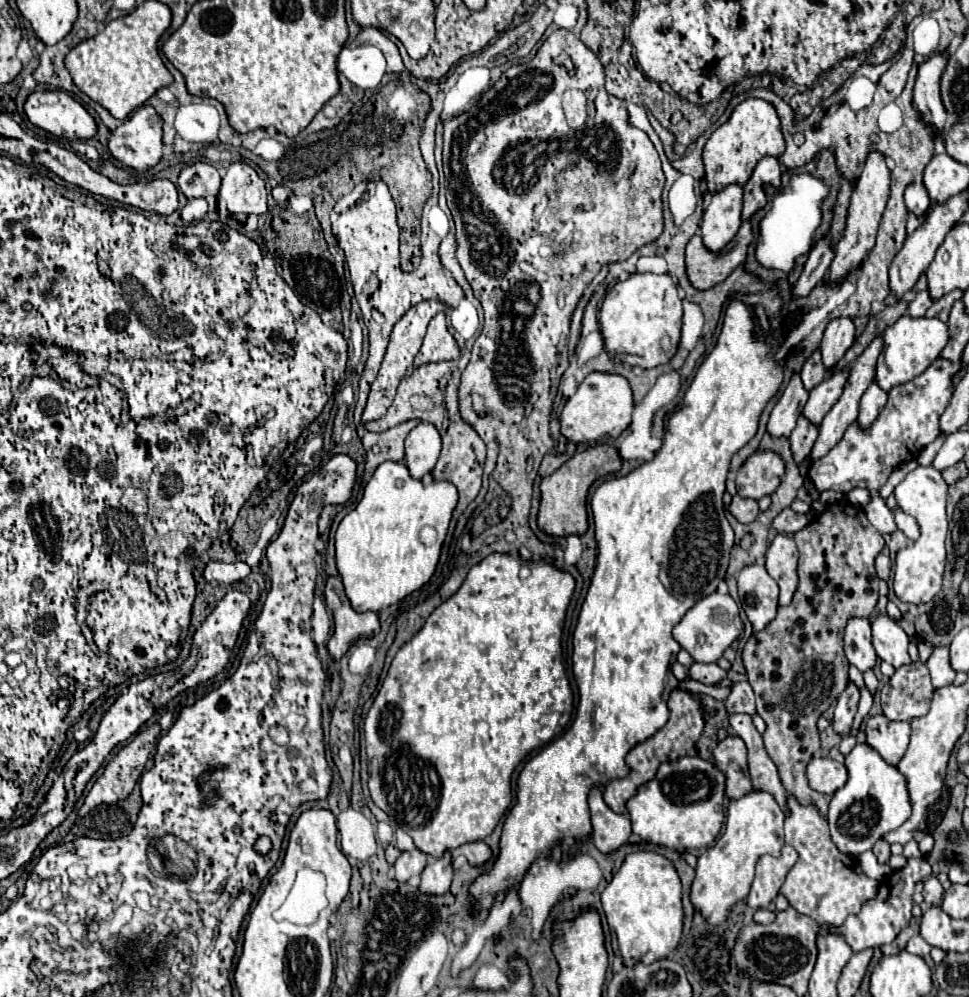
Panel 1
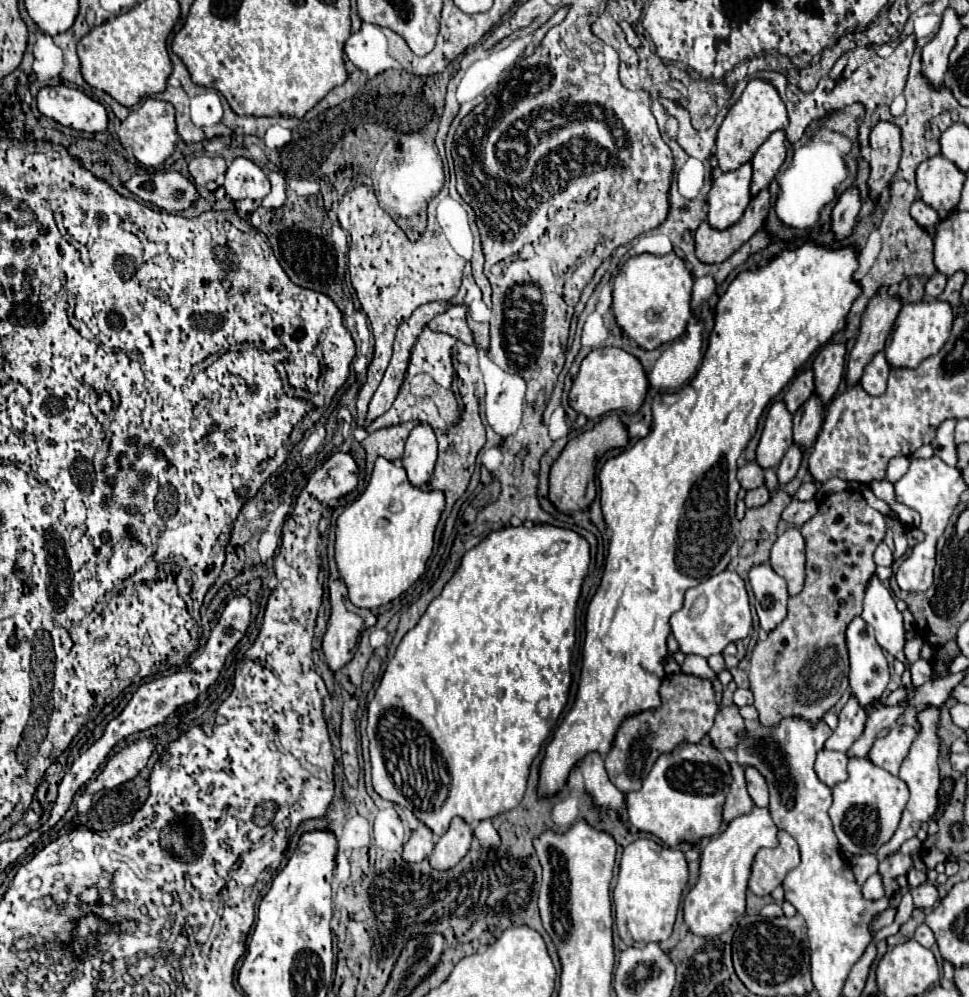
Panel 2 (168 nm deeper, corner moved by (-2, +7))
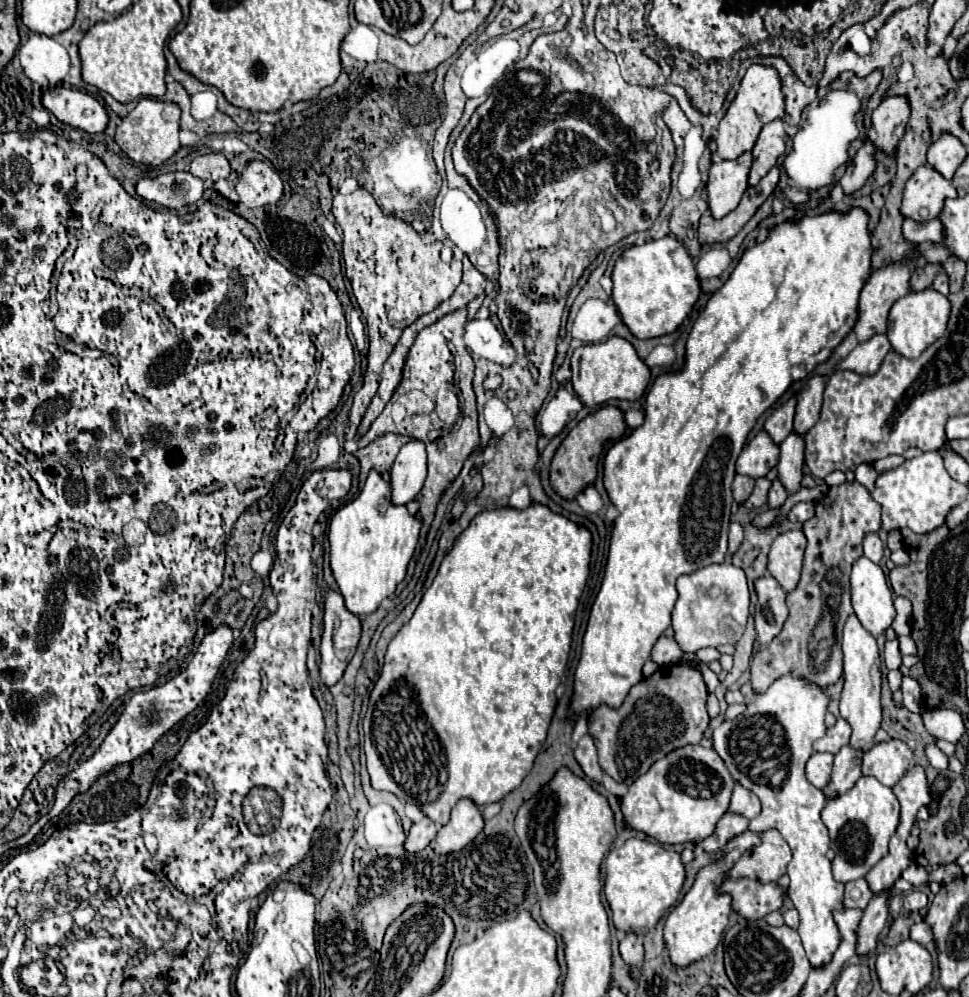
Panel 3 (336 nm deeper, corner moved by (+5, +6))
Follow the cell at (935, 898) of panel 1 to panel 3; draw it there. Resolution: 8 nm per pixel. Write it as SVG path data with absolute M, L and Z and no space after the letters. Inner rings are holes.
M910 892L910 894L906 894L906 898L904 898L904 908L906 908L908 912L912 912L912 910L922 910L922 908L926 908L926 904L928 904L928 900L926 900L926 894L924 894L924 892Z

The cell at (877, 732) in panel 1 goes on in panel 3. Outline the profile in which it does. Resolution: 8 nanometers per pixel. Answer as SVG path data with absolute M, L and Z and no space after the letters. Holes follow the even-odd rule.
M888 740L876 744L864 754L862 774L874 776L884 786L894 786L910 770L912 750L902 740Z

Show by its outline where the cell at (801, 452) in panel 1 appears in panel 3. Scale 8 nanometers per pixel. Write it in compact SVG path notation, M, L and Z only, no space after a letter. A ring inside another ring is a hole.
M776 478L772 482L772 488L770 488L770 496L768 496L768 506L770 508L780 508L784 504L784 500L788 498L788 494L784 492L784 486L780 484L780 480Z

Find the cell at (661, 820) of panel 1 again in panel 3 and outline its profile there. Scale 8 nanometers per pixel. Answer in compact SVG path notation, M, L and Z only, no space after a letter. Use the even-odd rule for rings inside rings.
M684 746L660 758L644 776L640 776L622 798L626 822L656 838L662 844L702 842L708 838L718 820L728 812L734 780L714 748Z

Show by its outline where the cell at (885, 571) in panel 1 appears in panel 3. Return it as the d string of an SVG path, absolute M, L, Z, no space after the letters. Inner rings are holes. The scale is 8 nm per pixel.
M868 532L864 536L864 556L868 556L872 562L880 562L882 554L884 554L884 544L878 532Z

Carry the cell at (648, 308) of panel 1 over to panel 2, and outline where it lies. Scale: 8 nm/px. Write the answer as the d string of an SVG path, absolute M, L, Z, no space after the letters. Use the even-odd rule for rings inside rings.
M649 253L635 255L627 259L627 263L621 267L621 273L613 279L611 311L621 331L641 349L651 351L663 343L675 341L685 333L687 321L691 317L691 287L693 277L685 271L683 259L679 259L675 253L665 257Z

